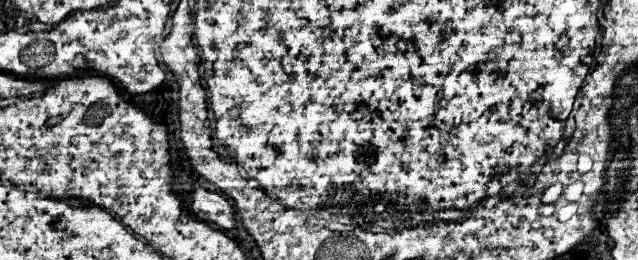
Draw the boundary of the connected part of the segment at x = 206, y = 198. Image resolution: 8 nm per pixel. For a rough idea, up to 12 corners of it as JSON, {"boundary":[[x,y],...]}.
{"boundary":[[196,188],[190,208],[204,222],[234,228],[230,202]]}

